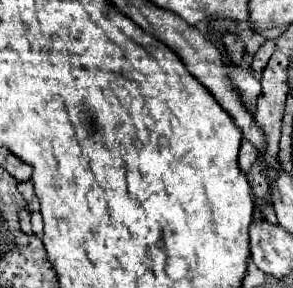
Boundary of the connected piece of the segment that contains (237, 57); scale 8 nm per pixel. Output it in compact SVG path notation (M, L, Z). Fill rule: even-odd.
M227 32L227 34L223 34L223 38L221 38L221 40L225 42L225 48L227 48L229 60L231 60L233 64L241 64L241 60L245 58L245 46L243 46L241 38L239 38L237 34Z

